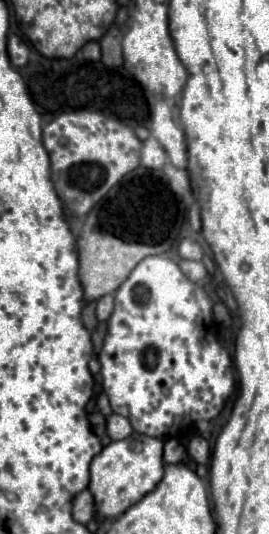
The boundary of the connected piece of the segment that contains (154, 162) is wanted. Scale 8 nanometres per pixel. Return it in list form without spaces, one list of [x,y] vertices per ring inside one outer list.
[[[148,138],[142,144],[142,166],[146,168],[162,168],[166,164],[166,152],[156,138]]]

